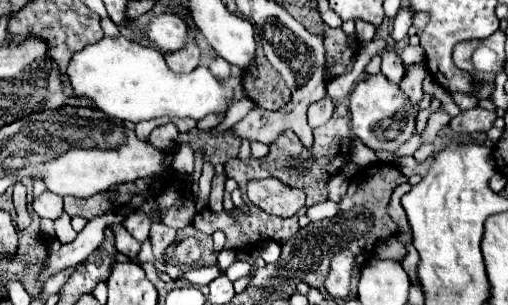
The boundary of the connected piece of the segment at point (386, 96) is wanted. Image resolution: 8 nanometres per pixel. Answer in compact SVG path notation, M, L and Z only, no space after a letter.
M382 74L360 80L350 94L350 118L354 134L372 150L394 152L410 140L416 126L418 110L408 102L398 86L390 84Z

